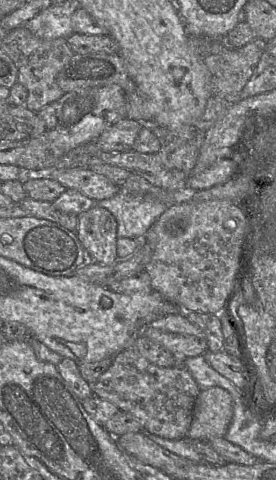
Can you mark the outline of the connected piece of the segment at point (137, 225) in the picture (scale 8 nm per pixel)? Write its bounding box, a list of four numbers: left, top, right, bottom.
[94,191,171,240]

